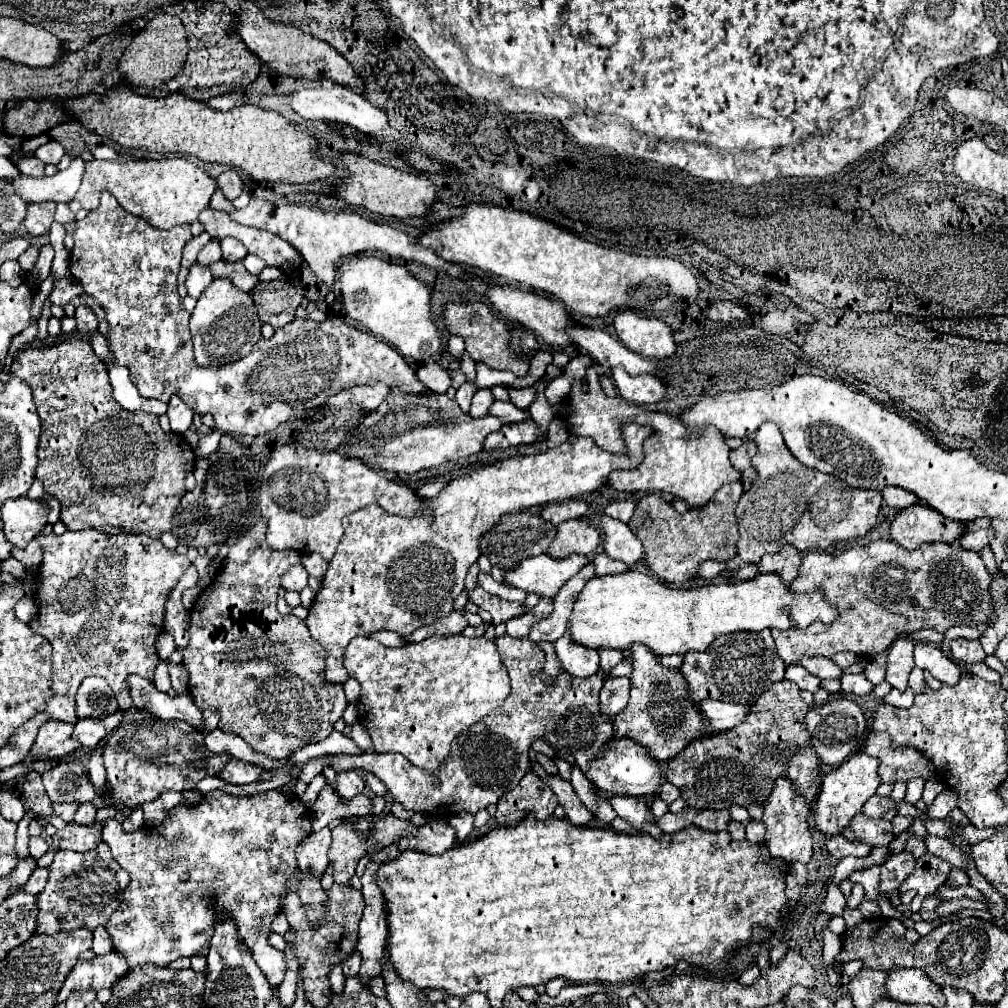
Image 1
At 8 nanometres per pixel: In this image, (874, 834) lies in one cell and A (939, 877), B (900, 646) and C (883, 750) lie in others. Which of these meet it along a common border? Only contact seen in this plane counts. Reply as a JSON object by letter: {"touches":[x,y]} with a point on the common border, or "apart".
{"A":"apart","B":"apart","C":"apart"}

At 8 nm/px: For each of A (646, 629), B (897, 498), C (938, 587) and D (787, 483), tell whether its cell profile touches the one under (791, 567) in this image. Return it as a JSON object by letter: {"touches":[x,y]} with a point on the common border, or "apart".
{"A":{"touches":[775,574]},"B":"apart","C":{"touches":[799,569]},"D":{"touches":[779,551]}}

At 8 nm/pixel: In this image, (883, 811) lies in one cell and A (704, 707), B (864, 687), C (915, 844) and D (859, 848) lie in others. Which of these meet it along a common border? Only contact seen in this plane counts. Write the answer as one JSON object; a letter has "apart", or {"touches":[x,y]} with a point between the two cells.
{"A":"apart","B":"apart","C":"apart","D":"apart"}

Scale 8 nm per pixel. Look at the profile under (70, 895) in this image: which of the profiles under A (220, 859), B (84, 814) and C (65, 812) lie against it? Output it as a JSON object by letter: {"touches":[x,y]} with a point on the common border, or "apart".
{"A":{"touches":[128,882]},"B":"apart","C":"apart"}

